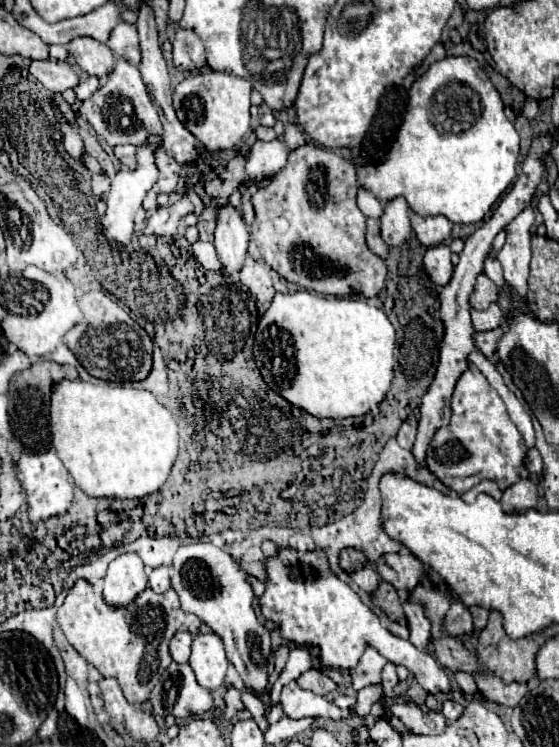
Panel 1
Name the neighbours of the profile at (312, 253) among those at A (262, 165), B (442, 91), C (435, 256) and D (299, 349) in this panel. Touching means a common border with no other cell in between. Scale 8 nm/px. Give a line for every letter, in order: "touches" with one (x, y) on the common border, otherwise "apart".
A: touches (283, 167)
B: touches (356, 173)
C: apart
D: touches (332, 295)

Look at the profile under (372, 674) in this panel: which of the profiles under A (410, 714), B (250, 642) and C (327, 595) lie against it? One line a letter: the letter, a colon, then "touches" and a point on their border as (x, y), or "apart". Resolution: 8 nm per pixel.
A: apart
B: apart
C: touches (363, 653)

